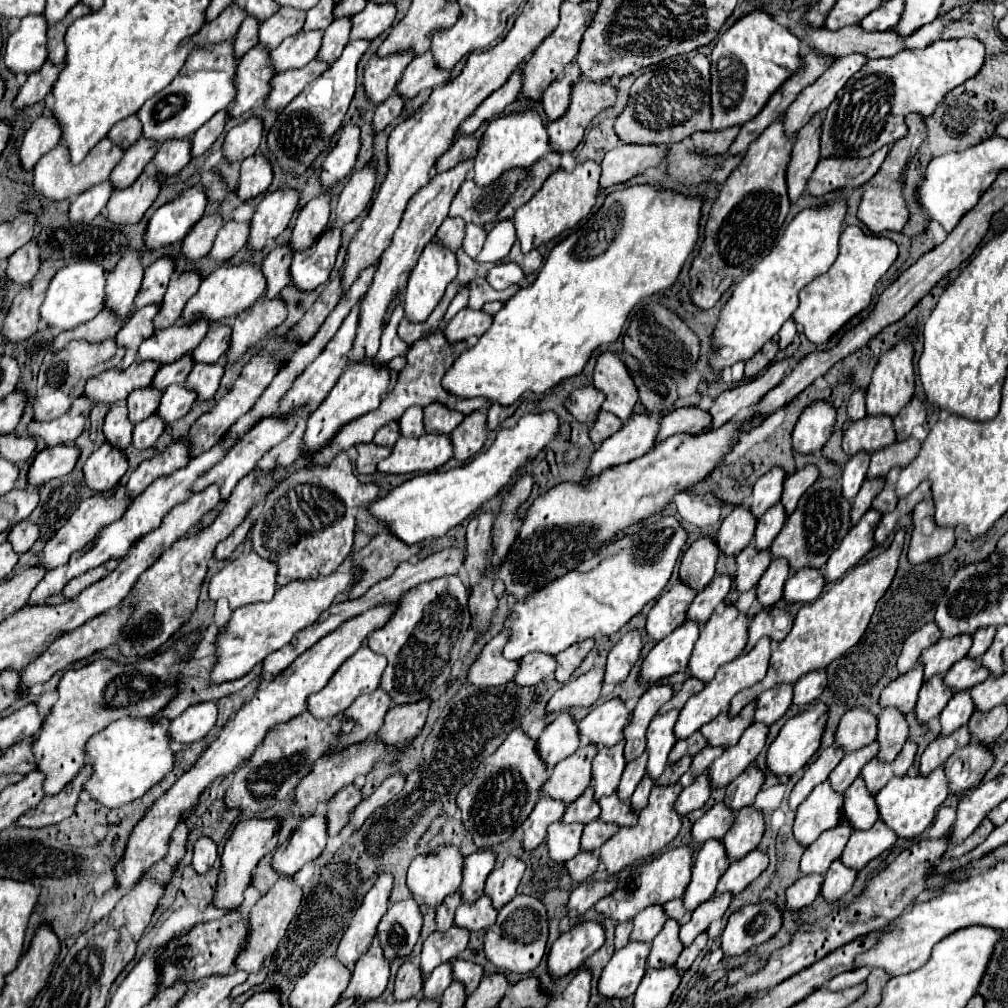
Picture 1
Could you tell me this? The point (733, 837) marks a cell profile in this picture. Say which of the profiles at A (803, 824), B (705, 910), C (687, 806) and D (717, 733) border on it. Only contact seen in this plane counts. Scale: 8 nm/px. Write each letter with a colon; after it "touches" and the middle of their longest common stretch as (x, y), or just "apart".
A: apart
B: apart
C: apart
D: apart

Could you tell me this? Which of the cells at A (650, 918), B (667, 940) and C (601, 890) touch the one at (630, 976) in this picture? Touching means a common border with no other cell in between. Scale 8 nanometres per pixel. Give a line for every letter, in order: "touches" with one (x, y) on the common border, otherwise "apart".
A: touches (641, 941)
B: touches (648, 955)
C: apart

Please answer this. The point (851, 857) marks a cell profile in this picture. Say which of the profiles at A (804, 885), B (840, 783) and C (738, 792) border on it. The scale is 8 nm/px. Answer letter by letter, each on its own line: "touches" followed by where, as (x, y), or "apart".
A: apart
B: apart
C: apart

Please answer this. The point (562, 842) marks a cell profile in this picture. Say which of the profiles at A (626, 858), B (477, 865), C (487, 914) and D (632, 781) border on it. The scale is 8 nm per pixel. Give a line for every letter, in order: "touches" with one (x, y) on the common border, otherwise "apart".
A: apart
B: apart
C: apart
D: apart

